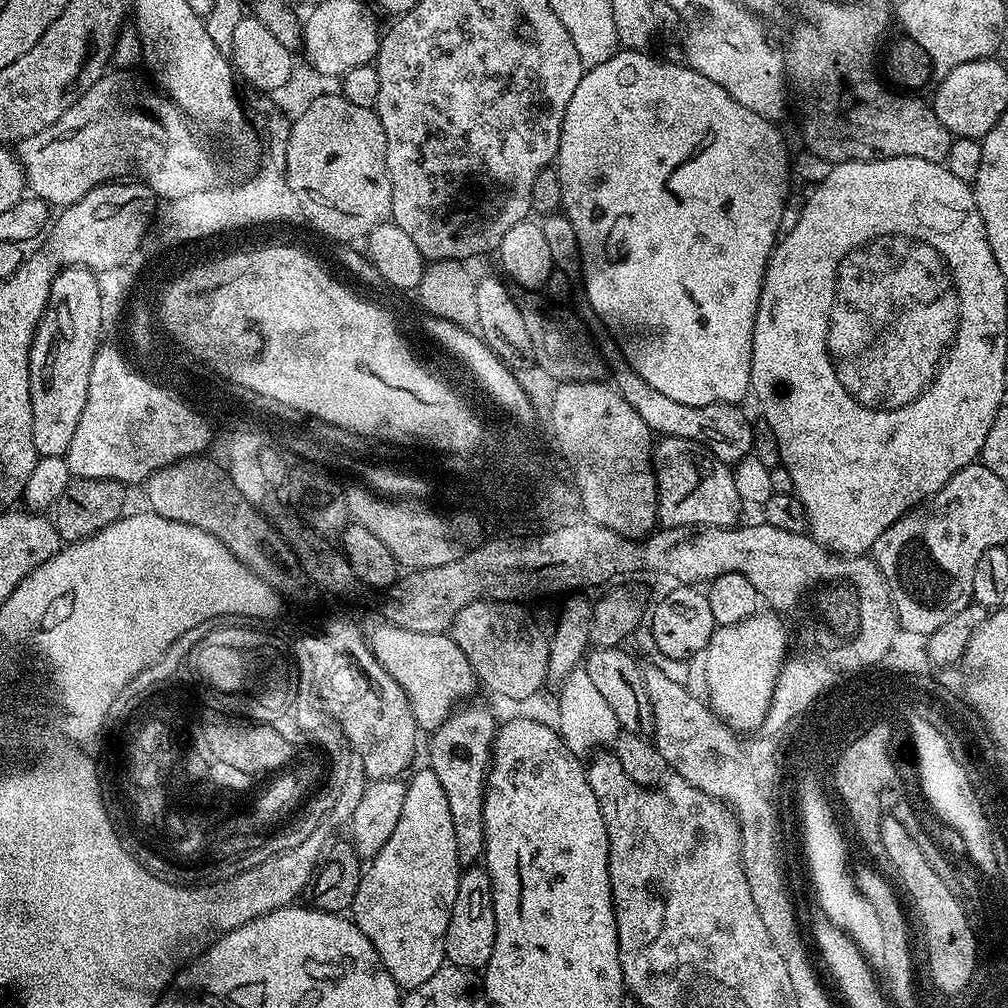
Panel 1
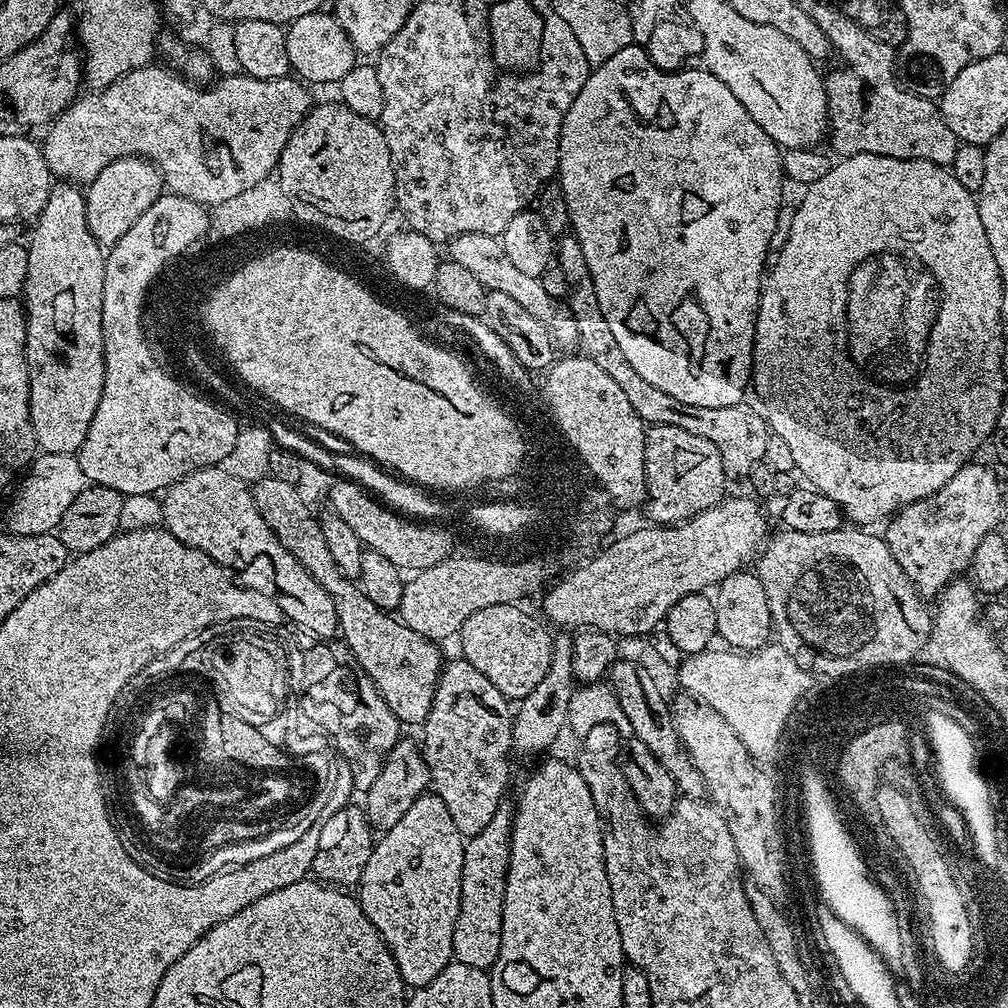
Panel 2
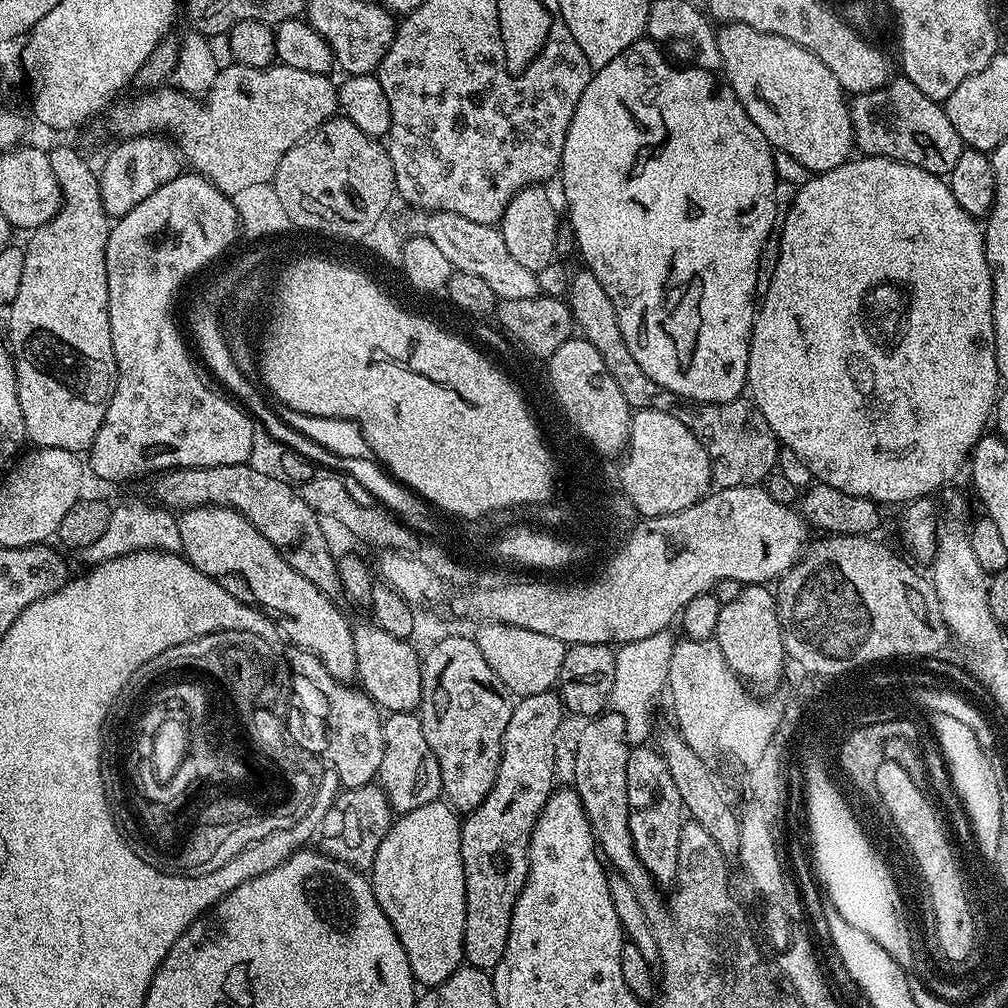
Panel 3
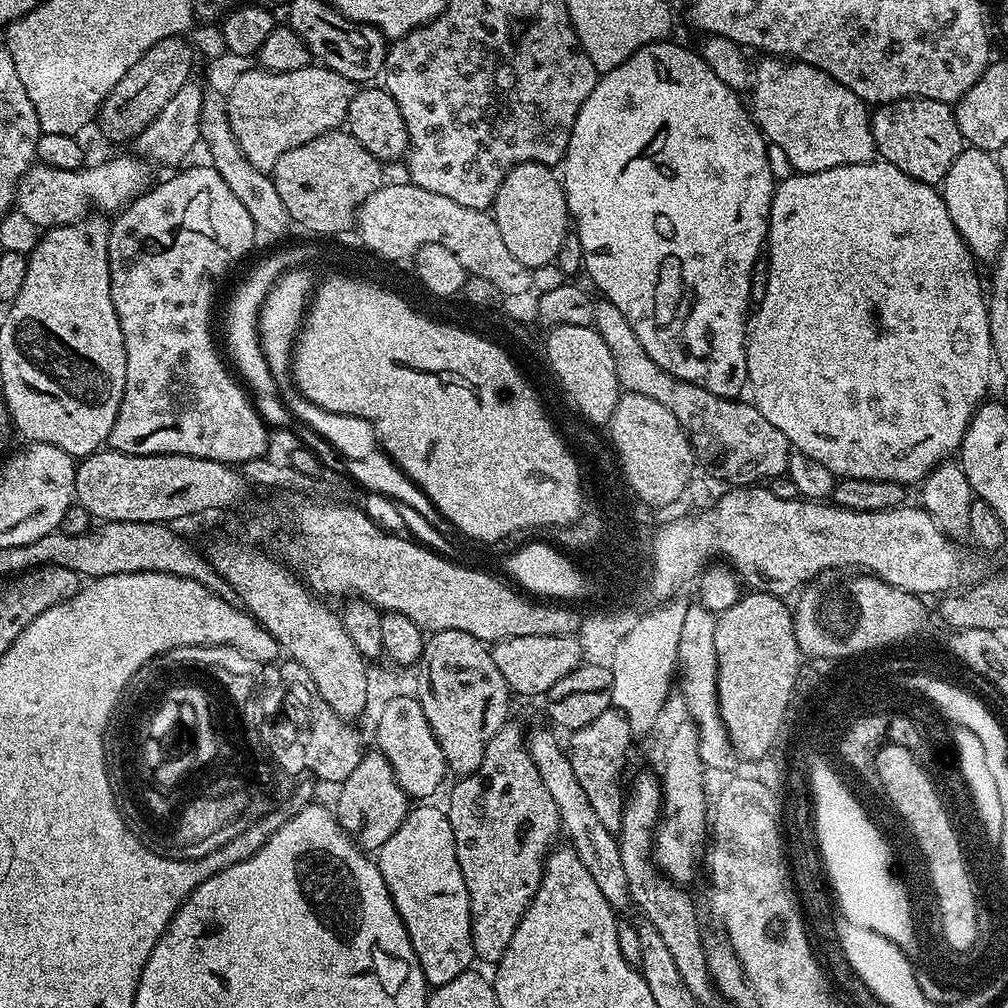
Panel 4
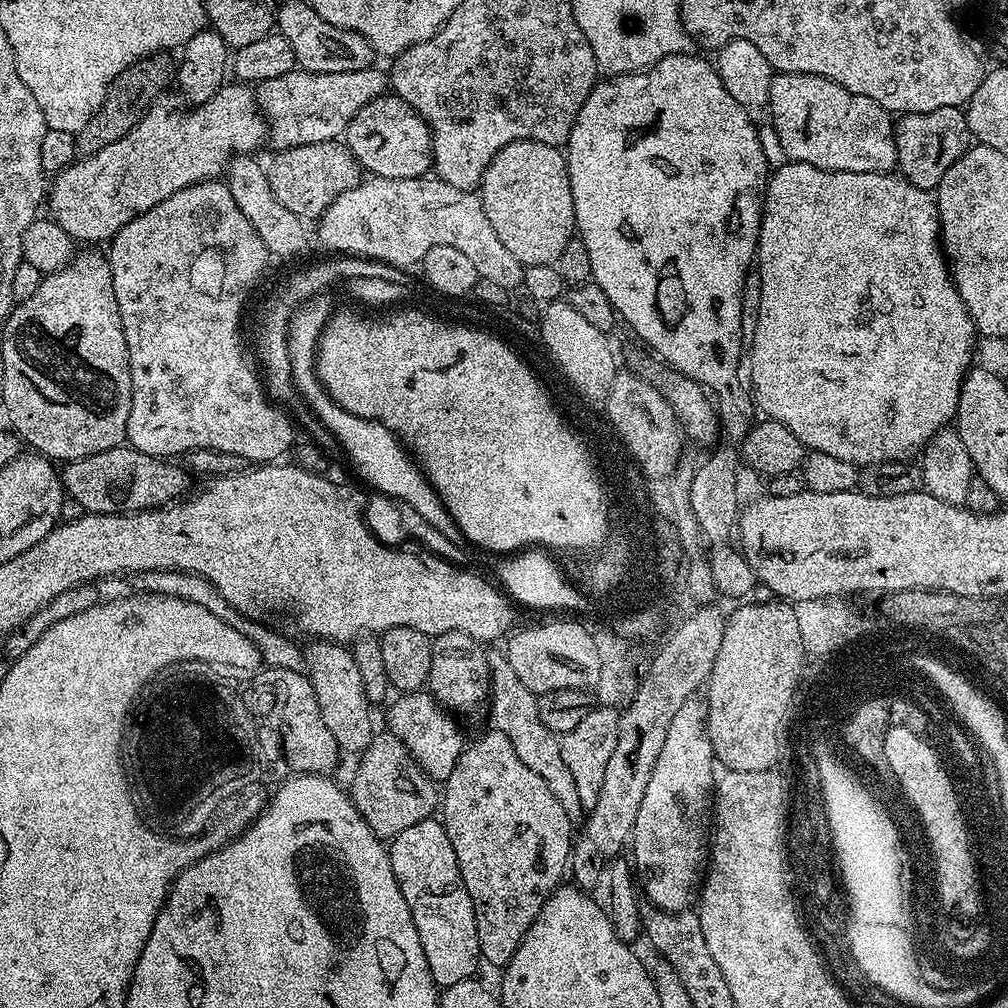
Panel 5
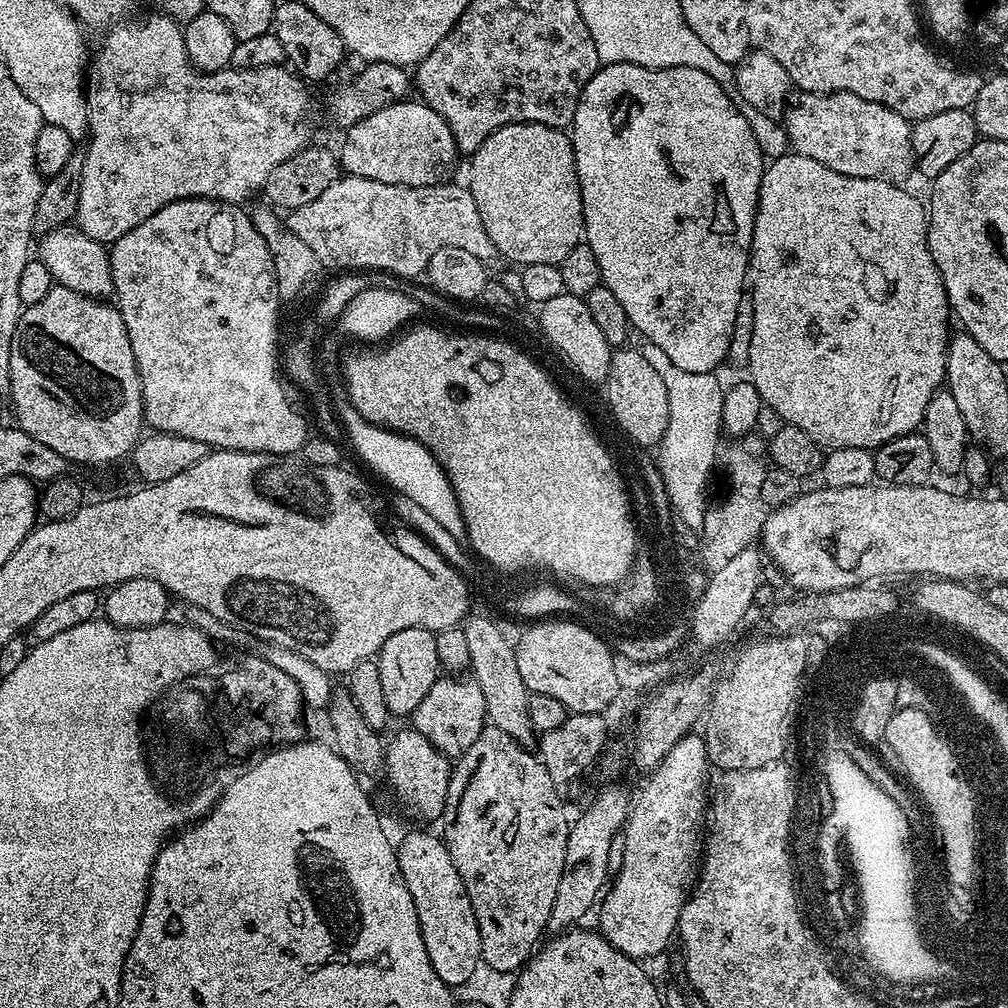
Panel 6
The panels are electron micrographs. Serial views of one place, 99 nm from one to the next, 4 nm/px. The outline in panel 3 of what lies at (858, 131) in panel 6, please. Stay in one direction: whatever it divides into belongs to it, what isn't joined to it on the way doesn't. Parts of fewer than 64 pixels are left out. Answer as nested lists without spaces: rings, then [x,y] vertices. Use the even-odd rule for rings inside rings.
[[[724,24],[721,29],[718,32],[718,50],[722,54],[722,72],[726,77],[726,82],[734,90],[738,102],[742,102],[746,114],[750,114],[754,126],[758,126],[758,130],[762,130],[762,134],[768,139],[773,149],[776,152],[790,154],[790,158],[802,162],[802,166],[806,166],[809,173],[812,174],[834,170],[838,166],[845,164],[854,152],[850,100],[845,93],[844,87],[838,82],[838,78],[834,78],[834,74],[830,74],[830,66],[826,66],[826,62],[822,62],[814,54],[810,54],[810,50],[798,46],[798,42],[790,42],[790,38],[782,38],[778,34],[766,34],[762,30],[754,30],[754,26],[746,26],[745,24]]]

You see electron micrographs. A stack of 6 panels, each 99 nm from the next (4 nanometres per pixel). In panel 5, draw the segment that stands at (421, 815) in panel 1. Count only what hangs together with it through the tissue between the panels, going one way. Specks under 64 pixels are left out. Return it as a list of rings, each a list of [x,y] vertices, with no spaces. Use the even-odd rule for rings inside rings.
[[[429,818],[402,830],[402,834],[391,837],[388,857],[394,878],[398,878],[402,898],[406,898],[406,906],[410,906],[410,918],[414,918],[414,930],[418,930],[418,942],[422,942],[422,954],[426,954],[437,989],[443,990],[454,986],[454,982],[473,979],[477,975],[476,967],[482,964],[474,906],[470,902],[466,882],[462,882],[458,858],[454,854],[454,846],[450,846],[443,823],[439,819]]]

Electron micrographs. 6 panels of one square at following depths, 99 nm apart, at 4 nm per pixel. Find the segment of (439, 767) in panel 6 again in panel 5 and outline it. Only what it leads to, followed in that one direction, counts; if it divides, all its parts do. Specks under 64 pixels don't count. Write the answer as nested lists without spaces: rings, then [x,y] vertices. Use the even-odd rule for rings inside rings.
[[[387,730],[377,731],[372,737],[372,741],[364,747],[364,751],[359,753],[360,765],[356,768],[356,773],[352,776],[352,788],[350,795],[354,806],[358,810],[360,817],[374,830],[374,834],[381,838],[391,838],[402,834],[402,830],[407,830],[409,826],[414,826],[418,822],[429,819],[432,812],[438,808],[438,788],[434,785],[433,777],[421,770],[408,755],[405,747],[393,732]]]

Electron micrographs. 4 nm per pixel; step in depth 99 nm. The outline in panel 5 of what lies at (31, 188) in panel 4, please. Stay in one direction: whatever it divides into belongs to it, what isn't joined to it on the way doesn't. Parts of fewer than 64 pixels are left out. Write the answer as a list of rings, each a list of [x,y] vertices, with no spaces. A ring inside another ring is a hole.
[[[228,82],[220,91],[214,94],[214,98],[210,98],[204,104],[197,104],[189,107],[189,112],[183,112],[180,108],[158,108],[152,106],[140,117],[137,124],[129,130],[124,137],[121,137],[116,142],[106,145],[104,149],[98,151],[92,157],[77,159],[75,162],[68,165],[62,172],[55,173],[53,182],[46,192],[46,208],[49,208],[51,219],[55,220],[58,226],[62,226],[62,230],[66,230],[66,234],[70,234],[73,241],[89,240],[89,245],[96,246],[99,240],[103,242],[111,241],[112,237],[118,234],[118,230],[122,230],[122,226],[126,226],[126,222],[130,222],[134,218],[138,218],[146,210],[150,210],[154,206],[158,206],[158,202],[162,202],[166,198],[170,198],[170,194],[178,194],[178,190],[182,190],[191,184],[197,184],[203,180],[215,180],[223,177],[227,173],[230,161],[237,154],[252,154],[257,150],[256,147],[260,143],[265,143],[266,137],[269,135],[270,128],[266,123],[265,117],[260,111],[260,105],[257,104],[253,89],[244,82]]]

